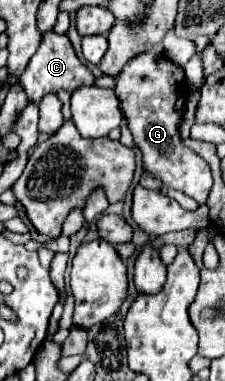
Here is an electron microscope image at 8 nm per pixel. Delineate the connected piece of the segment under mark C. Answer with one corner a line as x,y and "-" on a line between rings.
48,31
44,37
42,37
42,43
38,47
38,51
32,55
28,67
24,69
24,73
20,75
20,85
22,89
26,91
28,99
32,103
40,103
44,99
44,95
48,93
56,93
60,89
66,89
66,91
74,91
74,87
80,87
80,85
92,85
94,83
94,75
92,71
82,65
82,61
76,57
74,49
72,49
72,43
66,35
58,35
54,31

